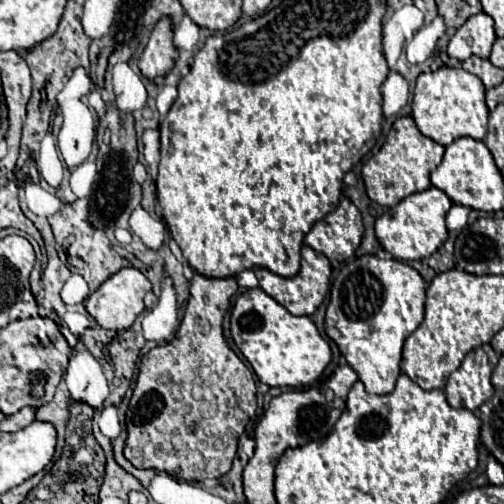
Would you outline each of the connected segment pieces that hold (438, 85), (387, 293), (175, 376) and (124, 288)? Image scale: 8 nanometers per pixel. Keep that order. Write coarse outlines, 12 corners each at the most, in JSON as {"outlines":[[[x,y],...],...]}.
{"outlines":[[[464,68],[420,74],[412,118],[448,146],[484,140],[484,84]],[[376,256],[332,282],[326,334],[390,394],[424,320],[424,278]],[[194,274],[140,364],[124,456],[224,476],[256,384],[224,338],[236,278]],[[136,268],[112,274],[86,298],[108,330],[126,330],[144,310],[148,278]]]}

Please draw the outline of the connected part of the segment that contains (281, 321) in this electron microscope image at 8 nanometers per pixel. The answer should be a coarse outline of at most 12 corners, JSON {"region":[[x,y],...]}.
{"region":[[262,288],[238,296],[236,346],[268,386],[306,388],[330,346]]}

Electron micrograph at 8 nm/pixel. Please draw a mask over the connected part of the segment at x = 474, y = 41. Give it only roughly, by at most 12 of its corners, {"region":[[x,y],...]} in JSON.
{"region":[[488,14],[464,22],[448,42],[448,56],[488,58],[496,42]]}

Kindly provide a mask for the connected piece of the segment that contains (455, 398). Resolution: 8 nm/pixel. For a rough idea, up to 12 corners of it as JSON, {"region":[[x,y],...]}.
{"region":[[490,346],[466,354],[444,394],[452,408],[476,410],[492,398]]}

